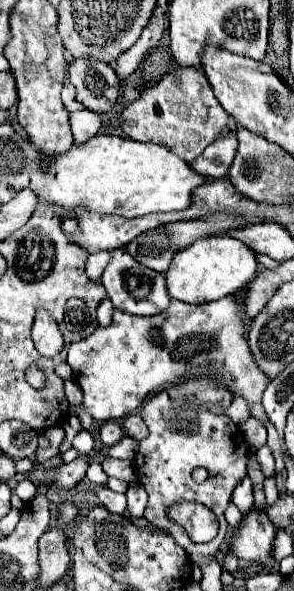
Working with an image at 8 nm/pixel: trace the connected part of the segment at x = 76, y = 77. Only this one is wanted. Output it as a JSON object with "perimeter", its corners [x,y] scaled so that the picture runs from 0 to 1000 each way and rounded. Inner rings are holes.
{"perimeter":[[[241,100],[235,137],[262,151],[262,171],[323,191],[364,191],[398,171],[405,137],[378,110],[344,103]]]}

